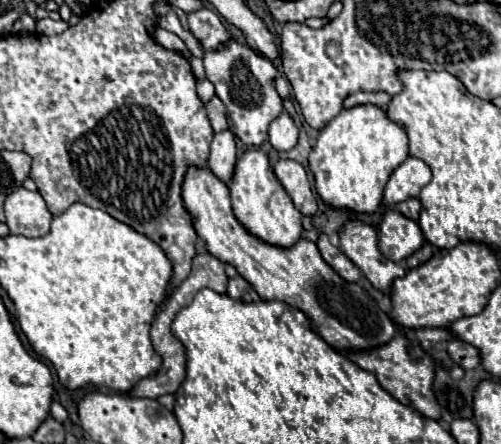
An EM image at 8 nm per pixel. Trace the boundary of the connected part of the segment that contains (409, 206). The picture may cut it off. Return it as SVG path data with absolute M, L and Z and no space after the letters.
M408 199L408 201L398 203L396 209L398 209L404 217L408 217L408 219L412 219L412 221L418 221L418 215L420 215L420 201L418 201L418 199Z

